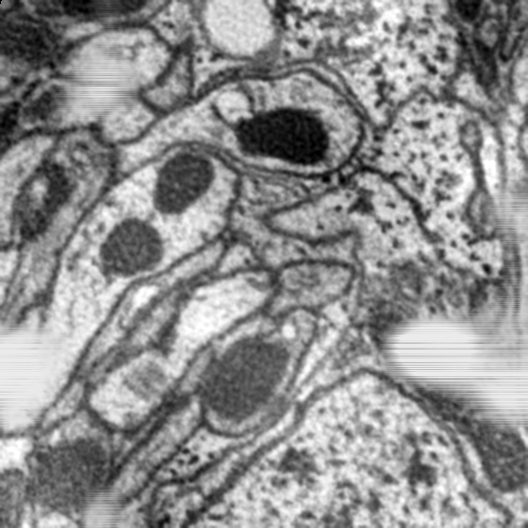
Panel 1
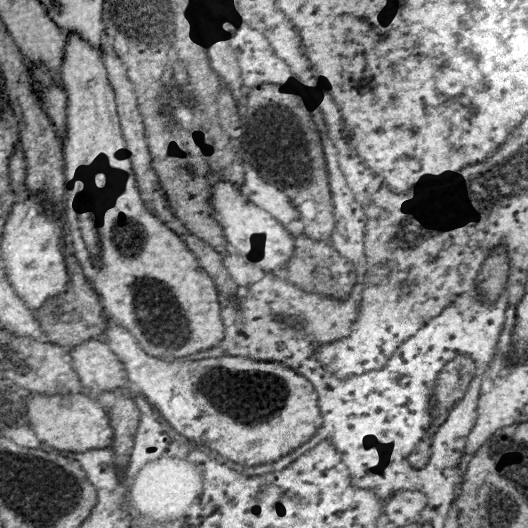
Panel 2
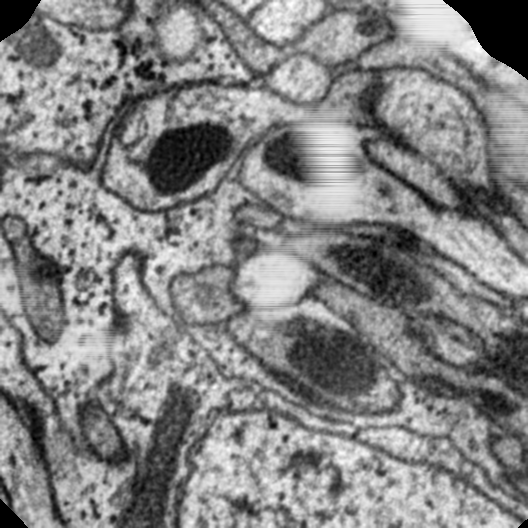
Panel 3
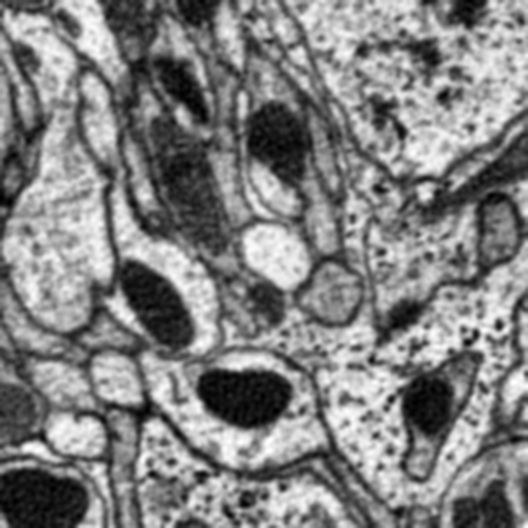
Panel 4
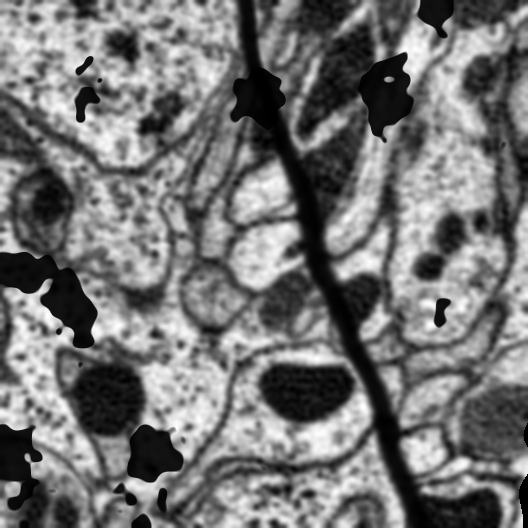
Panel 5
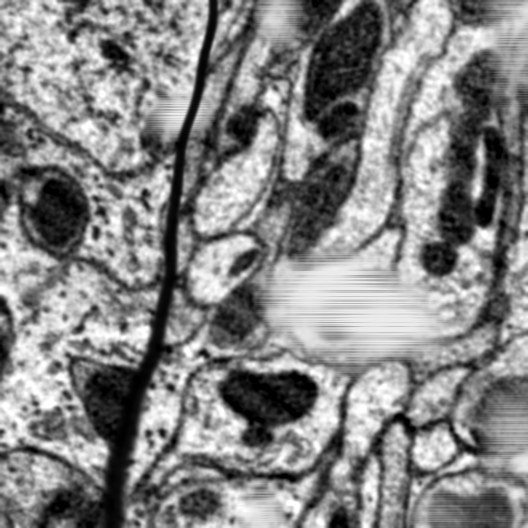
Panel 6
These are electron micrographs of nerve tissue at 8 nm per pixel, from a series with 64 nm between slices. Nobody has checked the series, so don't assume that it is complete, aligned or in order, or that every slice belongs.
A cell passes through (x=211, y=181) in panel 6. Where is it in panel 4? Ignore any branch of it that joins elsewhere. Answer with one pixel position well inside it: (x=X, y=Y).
(x=282, y=197)

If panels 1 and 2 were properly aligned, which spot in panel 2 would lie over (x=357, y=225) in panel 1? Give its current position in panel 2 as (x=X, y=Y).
(x=340, y=329)

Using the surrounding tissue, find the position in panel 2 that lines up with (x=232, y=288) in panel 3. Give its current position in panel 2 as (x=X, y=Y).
(x=302, y=268)

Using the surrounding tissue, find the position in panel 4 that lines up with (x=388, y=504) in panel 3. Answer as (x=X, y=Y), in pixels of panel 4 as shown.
(x=338, y=4)

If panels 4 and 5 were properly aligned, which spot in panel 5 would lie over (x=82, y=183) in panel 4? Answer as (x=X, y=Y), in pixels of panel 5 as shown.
(x=431, y=189)

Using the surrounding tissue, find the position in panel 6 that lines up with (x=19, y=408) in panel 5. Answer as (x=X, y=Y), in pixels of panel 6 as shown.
(x=35, y=415)

